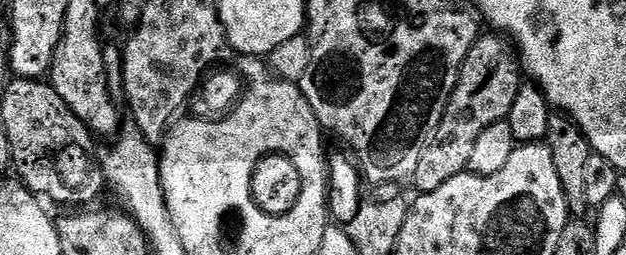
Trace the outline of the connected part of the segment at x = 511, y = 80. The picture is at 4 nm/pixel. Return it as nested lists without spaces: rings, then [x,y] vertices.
[[[486,33],[472,44],[448,108],[440,120],[440,128],[436,128],[428,148],[424,148],[424,156],[420,156],[420,164],[416,164],[412,185],[418,194],[436,192],[436,188],[448,184],[452,176],[467,173],[472,160],[472,147],[480,132],[492,124],[509,119],[516,92],[524,85],[523,79],[518,79],[520,62],[511,43],[497,33]]]

